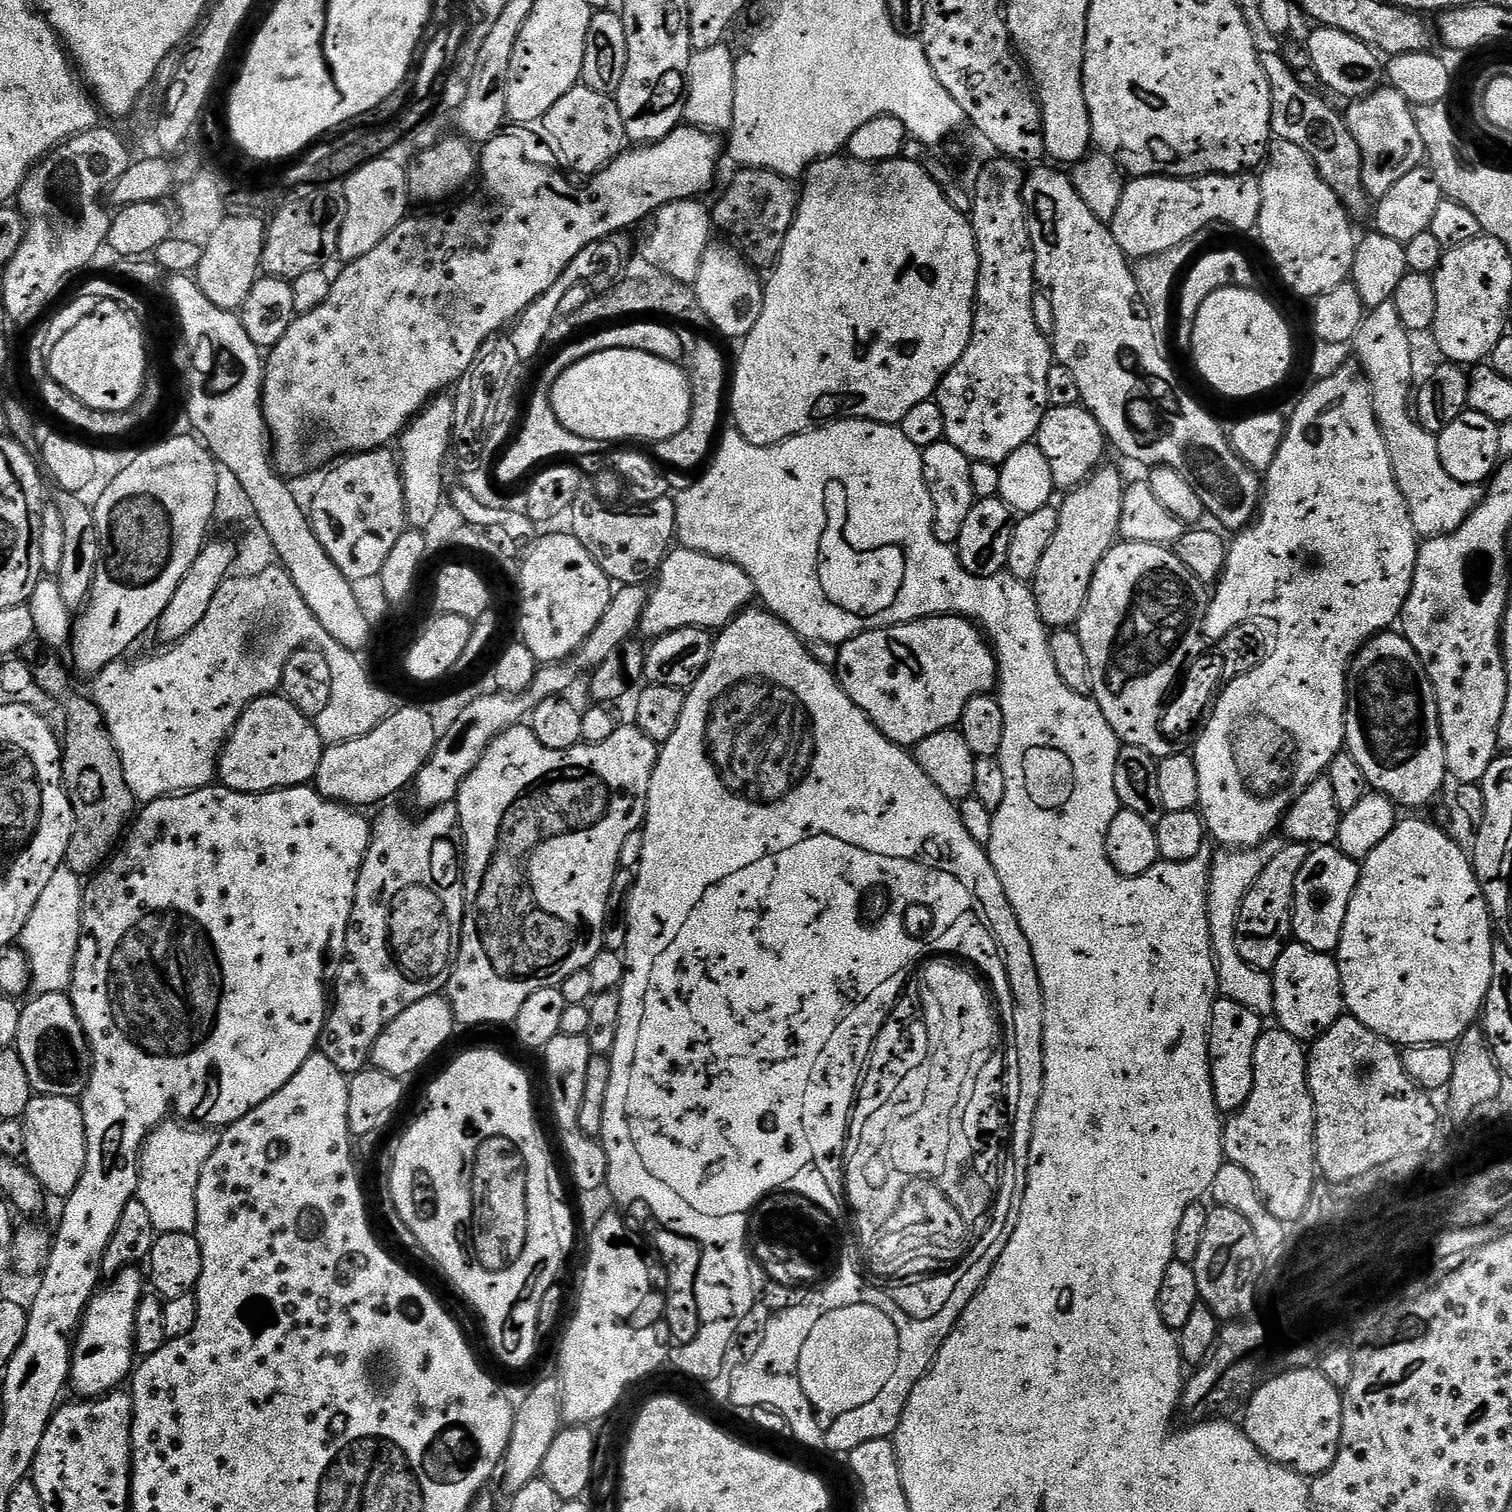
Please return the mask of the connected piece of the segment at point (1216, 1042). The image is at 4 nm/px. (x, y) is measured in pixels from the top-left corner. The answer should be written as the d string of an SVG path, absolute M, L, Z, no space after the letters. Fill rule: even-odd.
M1218 998L1214 1002L1208 1021L1208 1069L1212 1075L1212 1089L1216 1106L1224 1114L1235 1114L1243 1108L1250 1098L1250 1090L1254 1090L1254 1046L1258 1046L1258 1038L1262 1031L1262 1018L1254 1014L1254 1010L1246 1010L1246 1006L1238 1006L1238 1002Z

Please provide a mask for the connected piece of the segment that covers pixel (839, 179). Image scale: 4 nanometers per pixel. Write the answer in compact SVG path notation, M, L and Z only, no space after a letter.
M837 154L835 156L827 156L825 160L819 160L811 164L802 177L802 183L804 183L804 189L800 188L798 192L796 216L793 218L793 224L785 236L780 256L771 269L770 274L772 274L772 277L769 280L767 277L764 284L764 309L754 326L754 330L750 330L750 334L743 337L741 344L744 345L740 348L740 357L737 358L736 368L734 364L734 371L730 376L730 416L732 412L733 418L736 419L736 424L734 424L735 431L741 432L746 438L746 442L750 442L754 446L780 444L784 440L789 440L798 434L809 432L812 428L818 428L820 425L834 420L846 420L849 418L854 420L873 420L874 422L898 426L902 422L902 418L906 418L906 414L910 414L910 410L914 410L914 406L918 406L918 402L926 402L935 397L936 389L939 388L942 378L955 366L958 358L962 358L962 354L972 337L972 319L976 313L976 283L978 282L978 266L980 265L972 222L965 213L959 212L950 204L943 187L937 184L934 178L930 178L924 169L923 163L897 158L875 164L874 162L856 160L853 156L847 154Z

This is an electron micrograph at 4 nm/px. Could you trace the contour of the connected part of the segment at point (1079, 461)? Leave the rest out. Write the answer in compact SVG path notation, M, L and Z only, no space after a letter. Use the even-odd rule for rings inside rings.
M1080 404L1049 407L1042 418L1042 426L1038 426L1034 443L1042 450L1042 454L1046 454L1046 462L1050 462L1054 489L1062 490L1064 494L1083 484L1105 463L1106 437L1102 426L1098 426L1098 418L1094 418L1094 414Z

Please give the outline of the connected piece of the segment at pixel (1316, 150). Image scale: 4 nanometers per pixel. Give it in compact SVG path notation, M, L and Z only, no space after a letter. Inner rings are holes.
M1260 52L1260 65L1270 82L1272 99L1272 135L1298 146L1314 162L1318 174L1338 194L1349 213L1369 211L1370 199L1364 192L1362 182L1363 158L1358 142L1351 136L1345 117L1335 112L1324 100L1319 100L1308 88L1300 85L1292 68L1276 52Z

